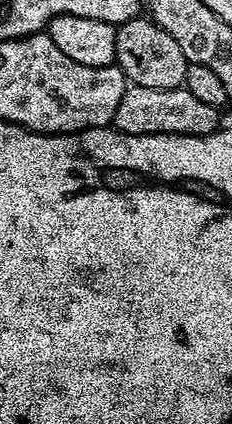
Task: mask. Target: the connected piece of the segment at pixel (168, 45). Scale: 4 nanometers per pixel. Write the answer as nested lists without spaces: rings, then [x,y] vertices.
[[[148,16],[131,18],[116,26],[115,65],[119,66],[131,85],[159,90],[181,89],[188,71],[188,61],[186,56],[182,56],[182,48],[178,48],[174,36]]]

